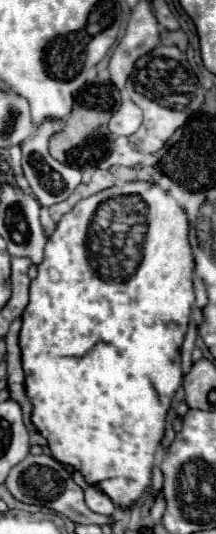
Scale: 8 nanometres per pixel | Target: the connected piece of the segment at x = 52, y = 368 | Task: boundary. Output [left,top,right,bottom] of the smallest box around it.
[20,180,194,506]

